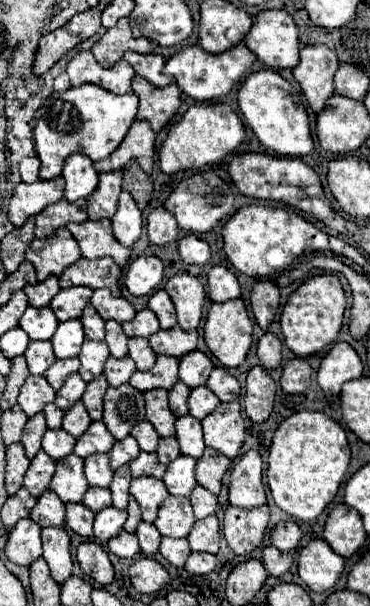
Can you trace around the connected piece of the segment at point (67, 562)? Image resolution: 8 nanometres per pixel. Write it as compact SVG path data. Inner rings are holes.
M44 527L42 529L42 557L50 567L50 575L56 583L64 583L72 575L72 555L70 537L64 527Z

